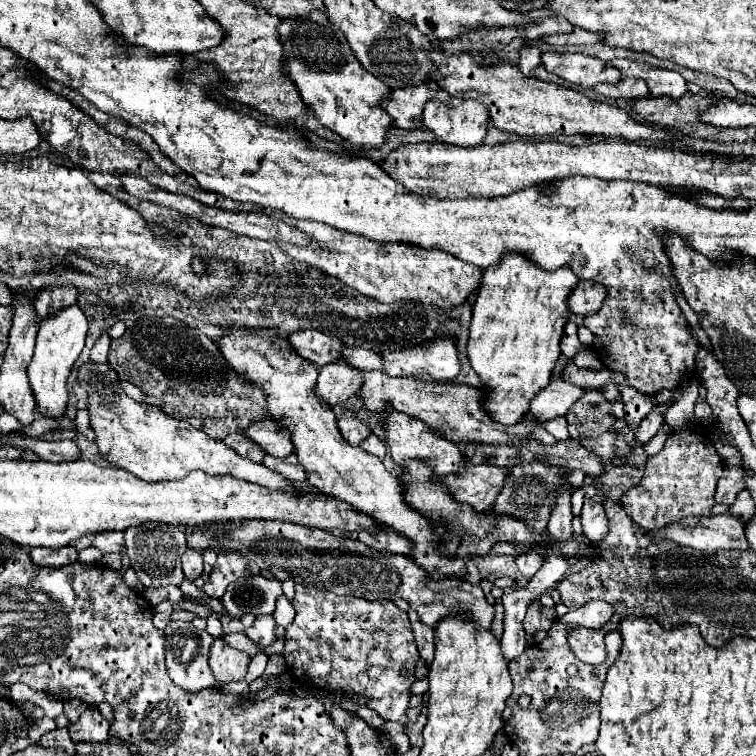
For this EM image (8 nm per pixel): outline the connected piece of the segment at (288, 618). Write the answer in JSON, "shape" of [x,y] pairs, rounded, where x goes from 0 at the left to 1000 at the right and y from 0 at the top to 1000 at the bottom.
{"shape":[[[376,787],[368,790],[368,795],[365,795],[365,808],[362,808],[362,819],[368,821],[368,827],[370,827],[370,829],[378,829],[378,827],[384,827],[384,824],[389,821],[389,816],[392,816],[389,800],[386,800]]]}

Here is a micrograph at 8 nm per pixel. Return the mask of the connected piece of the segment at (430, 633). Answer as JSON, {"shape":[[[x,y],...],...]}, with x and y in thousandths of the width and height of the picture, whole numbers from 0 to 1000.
{"shape":[[[548,806],[540,808],[542,824],[545,824],[545,835],[550,843],[550,853],[553,853],[553,864],[556,866],[571,866],[574,864],[574,832],[561,827],[553,813],[548,811]]]}

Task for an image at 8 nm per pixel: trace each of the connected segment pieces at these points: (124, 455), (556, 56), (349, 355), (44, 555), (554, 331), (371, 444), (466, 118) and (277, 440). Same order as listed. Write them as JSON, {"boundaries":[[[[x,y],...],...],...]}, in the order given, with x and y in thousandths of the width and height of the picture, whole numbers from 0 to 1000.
{"boundaries":[[[[114,478],[103,485],[101,504],[116,520],[119,565],[127,575],[130,599],[143,610],[146,618],[159,618],[190,636],[241,634],[254,620],[267,620],[278,628],[307,628],[354,647],[386,647],[386,639],[373,628],[352,620],[344,612],[317,604],[310,599],[310,594],[299,591],[294,583],[278,581],[270,570],[225,552],[212,538],[175,530],[161,517],[156,493],[143,480]]],[[[725,67],[717,70],[717,83],[728,97],[770,115],[786,115],[791,110],[817,110],[823,104],[823,97],[815,89],[807,89],[802,81],[772,70]]],[[[455,462],[455,467],[452,467],[452,472],[463,480],[463,483],[468,483],[468,485],[474,485],[474,488],[508,488],[508,483],[505,483],[505,470],[497,470],[495,464],[487,464],[487,462]]],[[[95,721],[82,724],[82,726],[61,726],[61,724],[42,724],[40,726],[40,739],[50,750],[85,750],[90,745],[98,745],[103,739],[103,731]]],[[[667,335],[659,351],[640,358],[635,388],[624,403],[619,472],[643,515],[640,538],[651,554],[667,562],[683,560],[698,546],[701,528],[728,507],[746,430],[754,419],[754,382],[765,372],[754,351],[722,358],[688,335]]],[[[489,573],[489,575],[476,586],[476,591],[479,591],[481,597],[492,599],[492,602],[500,602],[503,607],[508,607],[508,602],[511,602],[511,591],[508,591],[508,586],[505,586],[495,573]]],[[[598,131],[595,142],[582,134],[566,134],[561,142],[561,165],[582,187],[630,194],[638,192],[646,179],[648,152],[632,134]]],[[[336,557],[328,562],[328,567],[320,567],[320,575],[344,589],[354,602],[362,604],[381,604],[389,599],[389,589],[384,589],[384,578],[378,573],[368,573],[362,567],[362,557]]]]}

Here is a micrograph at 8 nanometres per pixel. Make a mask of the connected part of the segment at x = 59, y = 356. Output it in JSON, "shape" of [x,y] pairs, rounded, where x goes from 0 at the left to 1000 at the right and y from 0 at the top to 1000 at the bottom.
{"shape":[[[103,401],[85,406],[74,414],[66,414],[61,419],[61,425],[53,427],[53,438],[48,446],[48,464],[45,464],[42,480],[37,483],[37,499],[40,499],[40,509],[45,517],[48,533],[58,549],[82,552],[85,538],[90,533],[87,499],[111,459],[114,438],[116,438],[116,425]]]}

